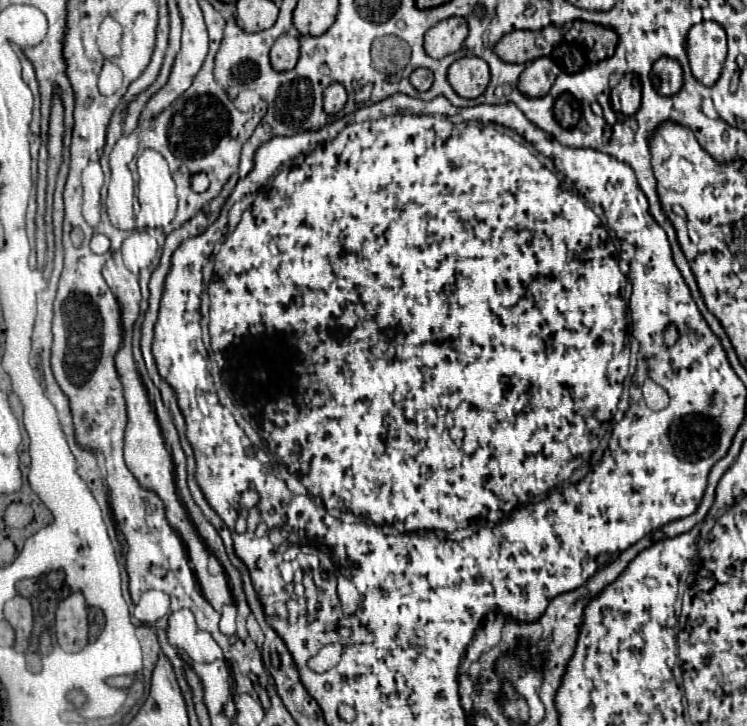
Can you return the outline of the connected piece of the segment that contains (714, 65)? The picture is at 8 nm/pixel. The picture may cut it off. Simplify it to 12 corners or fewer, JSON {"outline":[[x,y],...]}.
{"outline":[[700,21],[686,35],[692,75],[714,85],[726,59],[726,33]]}

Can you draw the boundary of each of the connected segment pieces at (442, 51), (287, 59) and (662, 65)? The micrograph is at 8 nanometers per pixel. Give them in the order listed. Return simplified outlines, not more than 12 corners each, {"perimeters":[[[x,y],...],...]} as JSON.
{"perimeters":[[[450,17],[424,35],[432,59],[456,53],[468,35],[462,17]],[[294,33],[276,39],[270,61],[276,71],[294,69],[300,43]],[[670,57],[652,67],[652,85],[660,95],[682,89],[682,67]]]}

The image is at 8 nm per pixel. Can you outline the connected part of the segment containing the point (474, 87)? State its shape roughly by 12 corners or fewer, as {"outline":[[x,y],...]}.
{"outline":[[480,57],[450,65],[448,81],[460,97],[476,99],[490,83]]}

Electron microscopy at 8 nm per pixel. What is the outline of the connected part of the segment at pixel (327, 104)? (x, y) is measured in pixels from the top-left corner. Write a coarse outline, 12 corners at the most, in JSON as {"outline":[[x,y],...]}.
{"outline":[[332,83],[324,91],[326,115],[342,111],[346,89]]}

